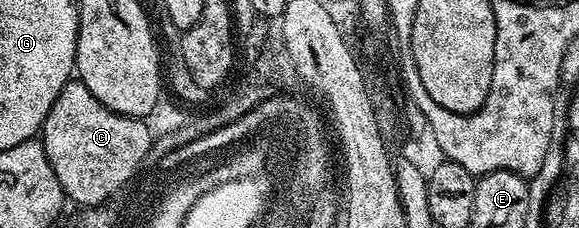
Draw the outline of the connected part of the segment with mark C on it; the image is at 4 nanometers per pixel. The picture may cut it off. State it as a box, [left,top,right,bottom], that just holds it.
[41,79,151,207]

